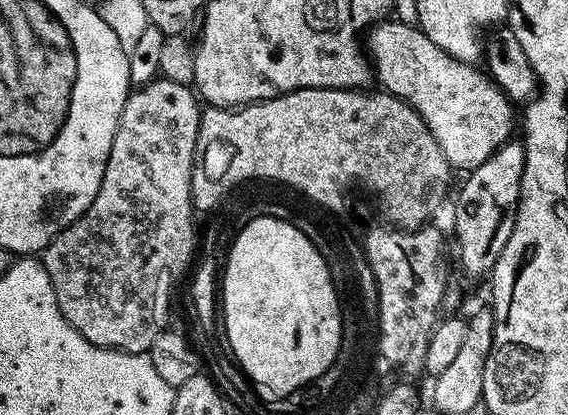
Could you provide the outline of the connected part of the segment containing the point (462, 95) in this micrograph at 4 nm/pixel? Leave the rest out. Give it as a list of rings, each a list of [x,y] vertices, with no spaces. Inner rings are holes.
[[[396,19],[378,21],[367,33],[367,56],[375,70],[375,81],[381,84],[378,86],[392,97],[407,102],[421,116],[454,170],[477,169],[495,155],[497,148],[510,140],[514,102],[493,82],[488,72],[481,70],[480,73],[476,64],[461,62],[445,53],[417,25]]]

